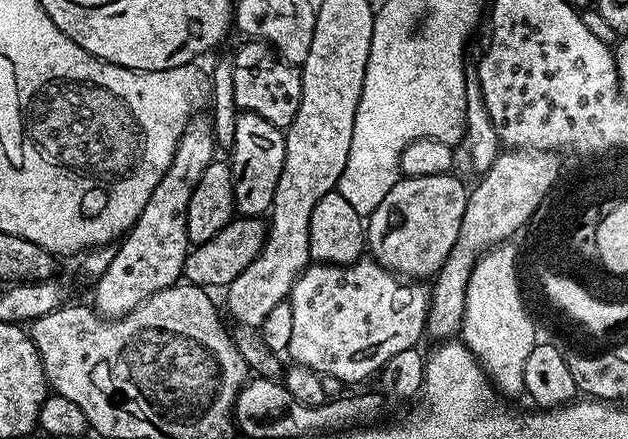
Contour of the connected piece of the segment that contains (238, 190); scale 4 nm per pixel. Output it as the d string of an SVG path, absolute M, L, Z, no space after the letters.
M251 111L241 112L235 121L234 147L228 151L228 162L232 173L234 209L242 217L262 217L269 212L272 197L276 197L276 181L284 169L286 156L285 130L272 121L264 121Z

